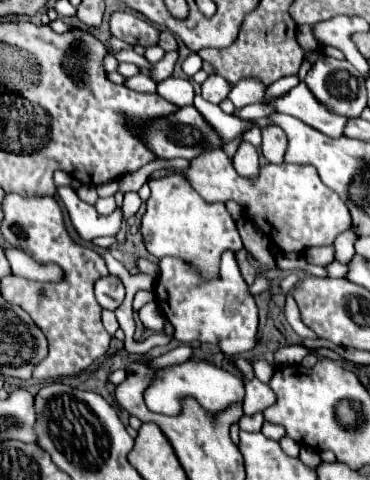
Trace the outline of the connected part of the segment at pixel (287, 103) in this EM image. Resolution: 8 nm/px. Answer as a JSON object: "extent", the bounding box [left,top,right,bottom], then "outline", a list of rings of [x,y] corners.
{"extent":[268,83,346,137],"outline":[[[304,83],[296,85],[294,89],[290,89],[280,97],[270,99],[268,105],[272,105],[276,111],[290,111],[292,117],[304,121],[306,125],[322,131],[328,137],[340,137],[344,131],[346,117],[332,115],[322,105],[318,105],[316,99],[312,99],[312,95],[308,93],[308,87]]]}

